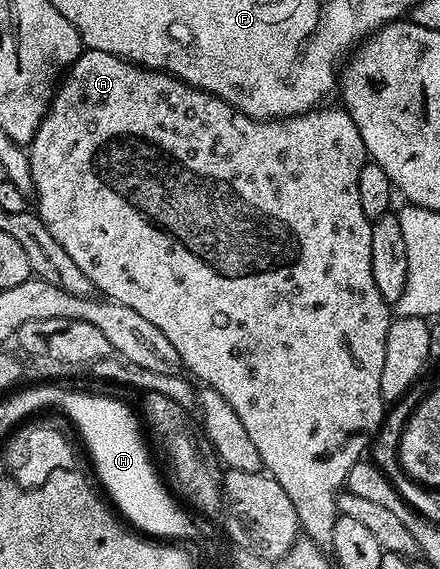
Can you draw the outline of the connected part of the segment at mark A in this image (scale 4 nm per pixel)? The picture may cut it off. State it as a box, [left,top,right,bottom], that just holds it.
[27,49,391,549]

